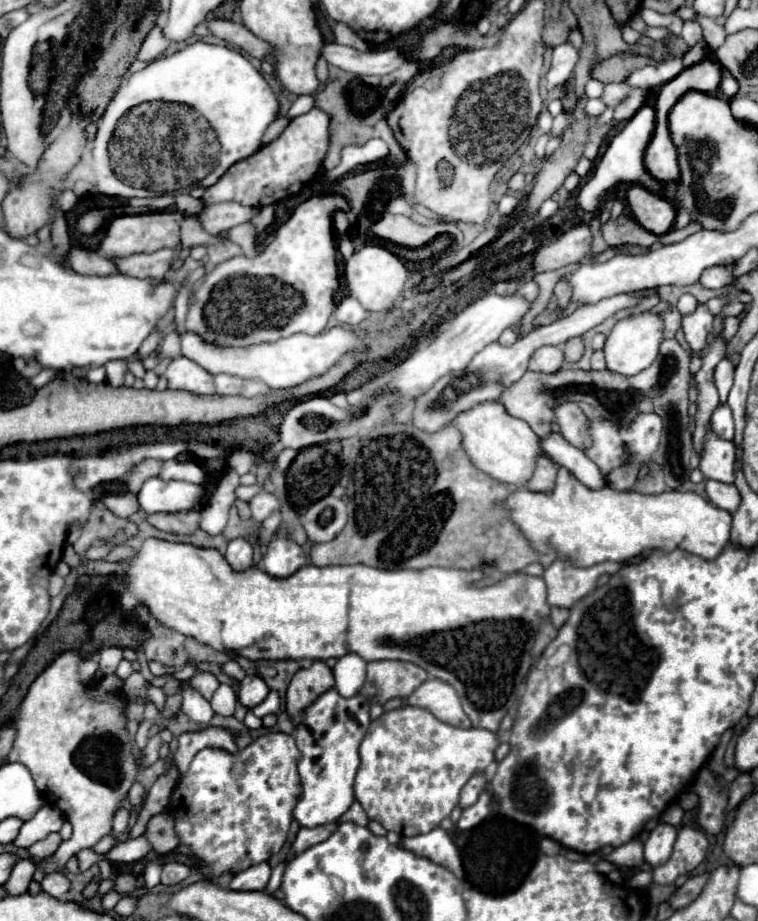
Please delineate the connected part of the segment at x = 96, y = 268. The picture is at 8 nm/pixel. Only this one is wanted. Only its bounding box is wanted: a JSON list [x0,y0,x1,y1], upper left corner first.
[67,247,119,275]

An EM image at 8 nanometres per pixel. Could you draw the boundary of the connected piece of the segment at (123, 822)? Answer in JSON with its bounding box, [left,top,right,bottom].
[113,807,129,835]

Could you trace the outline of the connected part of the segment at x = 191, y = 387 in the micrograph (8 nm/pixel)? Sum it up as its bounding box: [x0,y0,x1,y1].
[163,357,215,395]

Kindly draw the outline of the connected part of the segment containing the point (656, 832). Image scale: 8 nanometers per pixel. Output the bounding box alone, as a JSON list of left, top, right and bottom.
[645,823,677,867]

